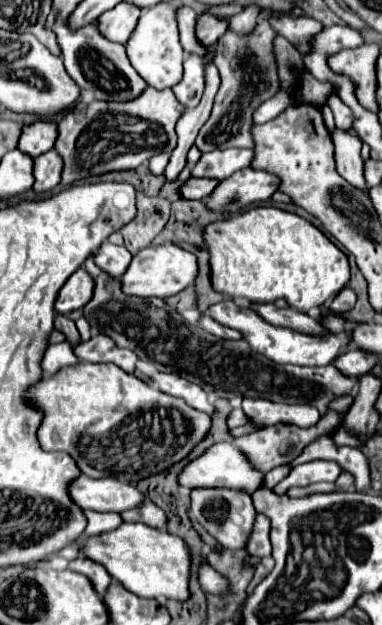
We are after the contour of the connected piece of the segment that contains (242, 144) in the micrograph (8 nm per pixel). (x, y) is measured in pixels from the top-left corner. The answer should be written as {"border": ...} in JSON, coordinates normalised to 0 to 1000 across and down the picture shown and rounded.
{"border":[[[675,29],[675,42],[670,42],[670,54],[660,64],[628,61],[618,51],[597,48],[576,64],[571,64],[571,80],[565,80],[565,93],[560,102],[576,112],[576,141],[560,160],[560,173],[550,189],[539,192],[539,198],[524,205],[518,221],[513,221],[513,234],[524,243],[550,243],[565,237],[660,237],[660,218],[654,218],[654,205],[660,205],[660,176],[686,166],[691,160],[712,157],[723,150],[723,96],[712,93],[712,61],[723,54],[712,51],[712,45],[702,45],[702,38],[691,38],[691,29]]]}

